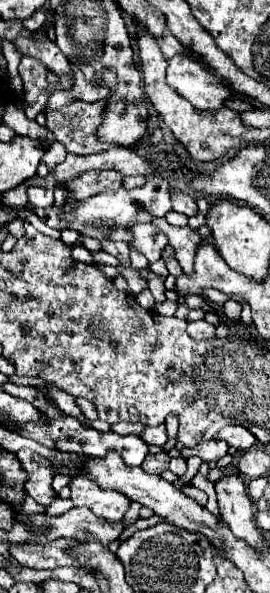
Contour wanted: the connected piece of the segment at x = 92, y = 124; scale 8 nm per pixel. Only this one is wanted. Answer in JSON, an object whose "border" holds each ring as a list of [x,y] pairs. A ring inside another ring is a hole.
{"border":[[[73,99],[65,107],[57,111],[45,111],[47,129],[55,135],[55,141],[61,143],[69,153],[75,155],[91,155],[111,145],[99,143],[95,131],[101,123],[103,115],[103,101],[85,103],[81,99]]]}

